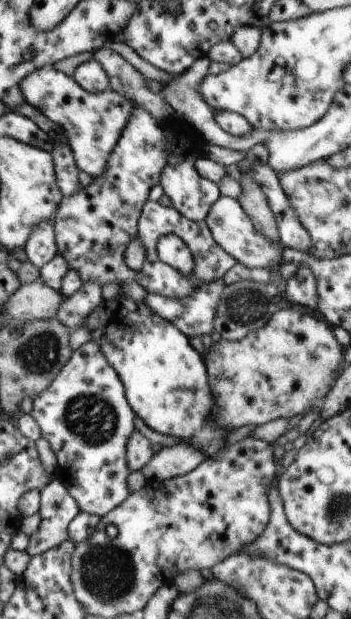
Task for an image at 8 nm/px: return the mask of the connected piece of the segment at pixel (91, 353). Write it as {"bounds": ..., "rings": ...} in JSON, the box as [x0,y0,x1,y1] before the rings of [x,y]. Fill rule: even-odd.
{"bounds":[31,341,135,517],"rings":[[[87,341],[72,352],[71,358],[52,385],[42,394],[33,398],[31,416],[41,427],[41,437],[50,443],[58,461],[56,478],[64,483],[74,497],[80,512],[88,512],[104,517],[114,507],[119,506],[131,494],[128,487],[128,466],[126,443],[135,429],[135,411],[126,399],[120,375],[110,367],[98,343]]]}

